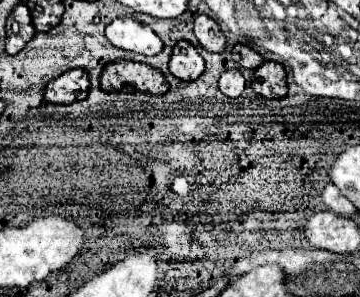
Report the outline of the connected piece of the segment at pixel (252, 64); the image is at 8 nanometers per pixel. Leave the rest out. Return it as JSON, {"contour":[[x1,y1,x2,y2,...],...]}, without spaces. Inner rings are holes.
{"contour":[[235,44,231,48,231,54,233,54,233,60,239,66,243,66,243,68,255,70,259,64,263,64,263,58,251,46,247,46,247,44]]}

